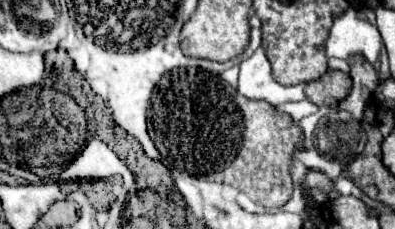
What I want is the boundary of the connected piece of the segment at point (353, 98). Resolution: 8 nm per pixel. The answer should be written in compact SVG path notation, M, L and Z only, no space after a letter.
M351 55L347 63L351 67L349 75L353 79L353 87L351 87L349 95L339 103L339 109L349 111L357 121L361 121L363 111L369 105L369 101L373 99L373 93L379 85L379 75L377 75L375 67L361 55Z

